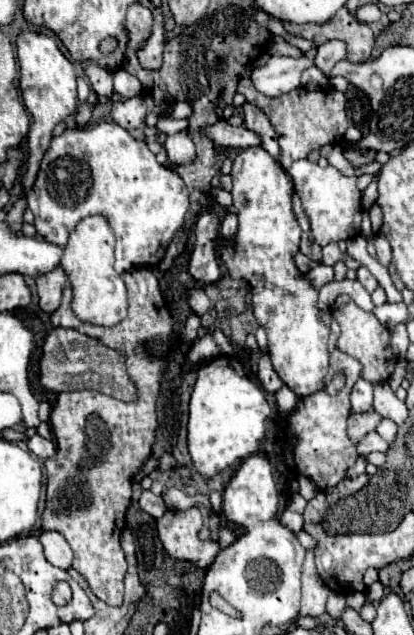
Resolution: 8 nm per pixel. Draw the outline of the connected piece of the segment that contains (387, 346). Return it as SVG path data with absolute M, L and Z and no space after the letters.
M339 295L331 307L331 313L335 317L335 321L341 327L341 337L337 341L337 347L341 351L345 351L347 355L355 357L361 365L363 365L363 379L371 381L371 383L379 383L379 381L387 381L395 369L397 357L393 355L391 343L389 343L389 331L377 321L375 315L359 309L355 305L355 301L347 295Z

